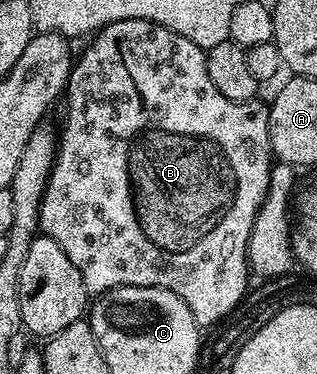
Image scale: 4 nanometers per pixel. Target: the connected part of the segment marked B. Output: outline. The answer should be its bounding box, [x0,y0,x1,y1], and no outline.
[40,18,271,325]

